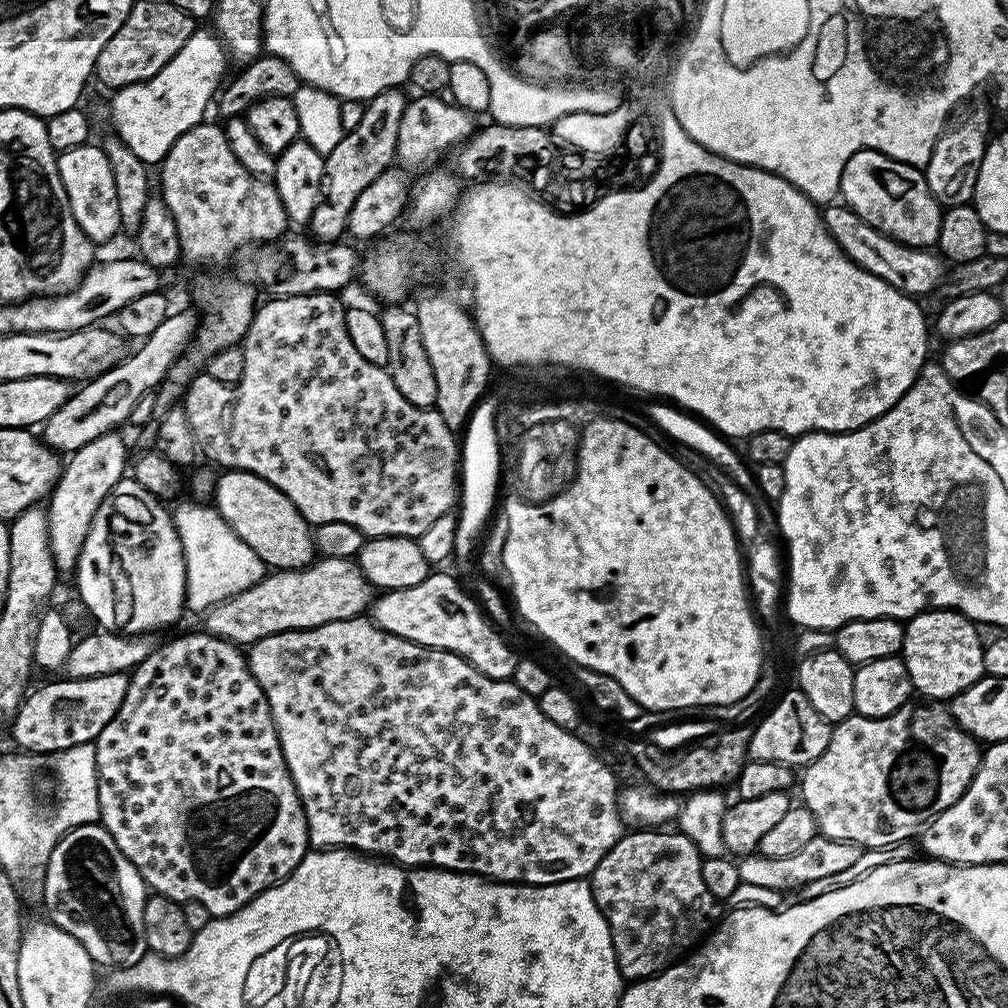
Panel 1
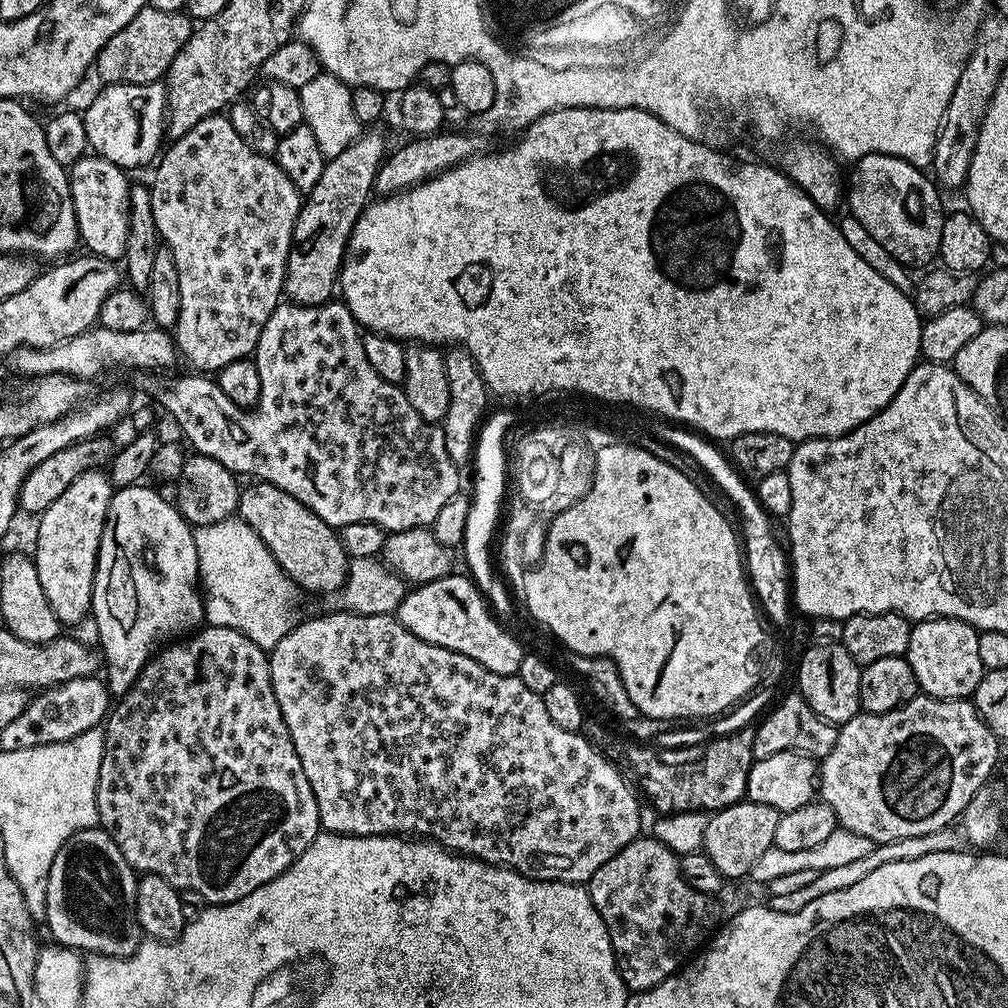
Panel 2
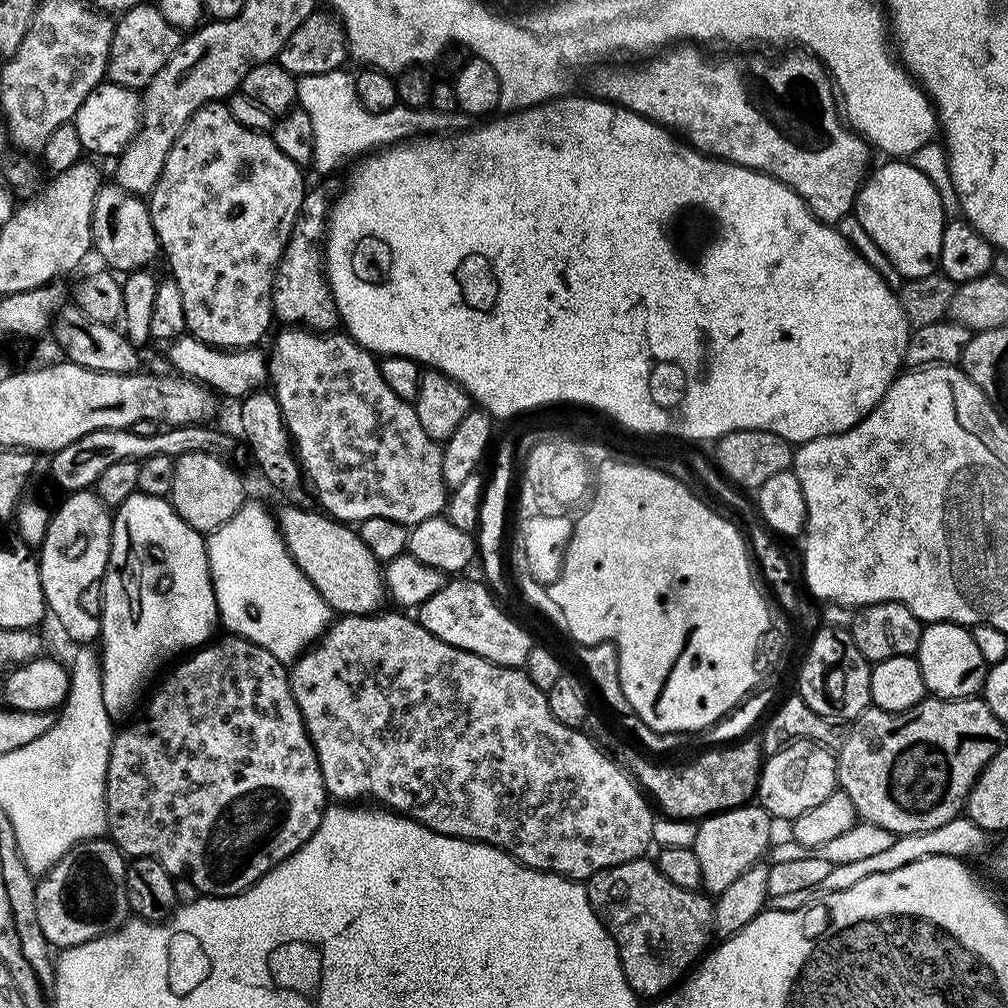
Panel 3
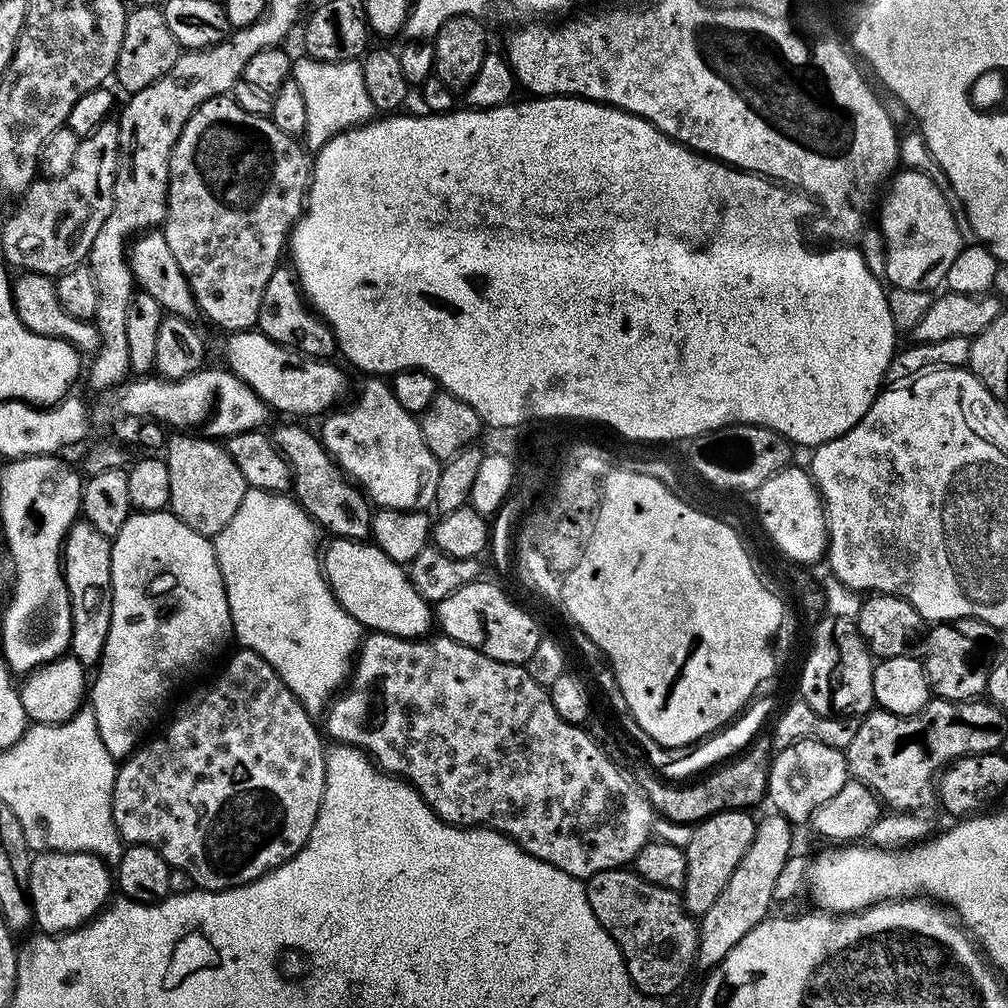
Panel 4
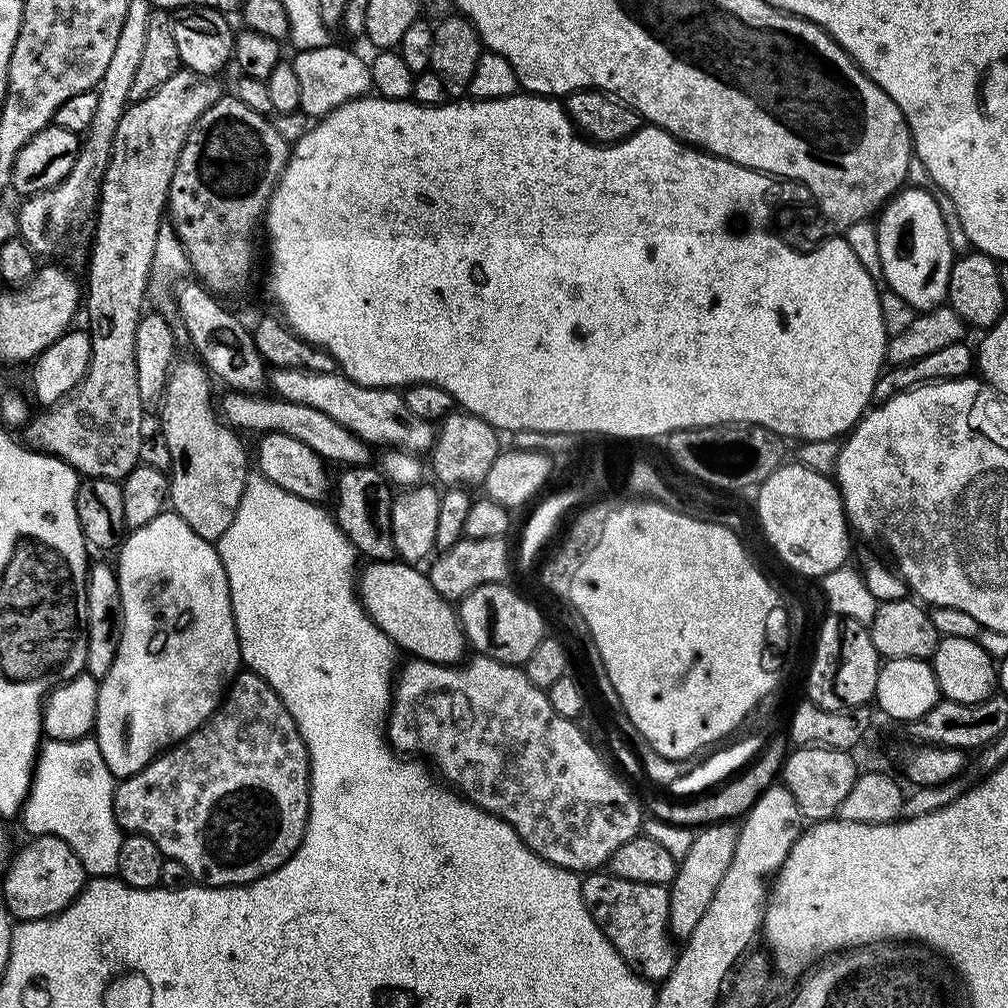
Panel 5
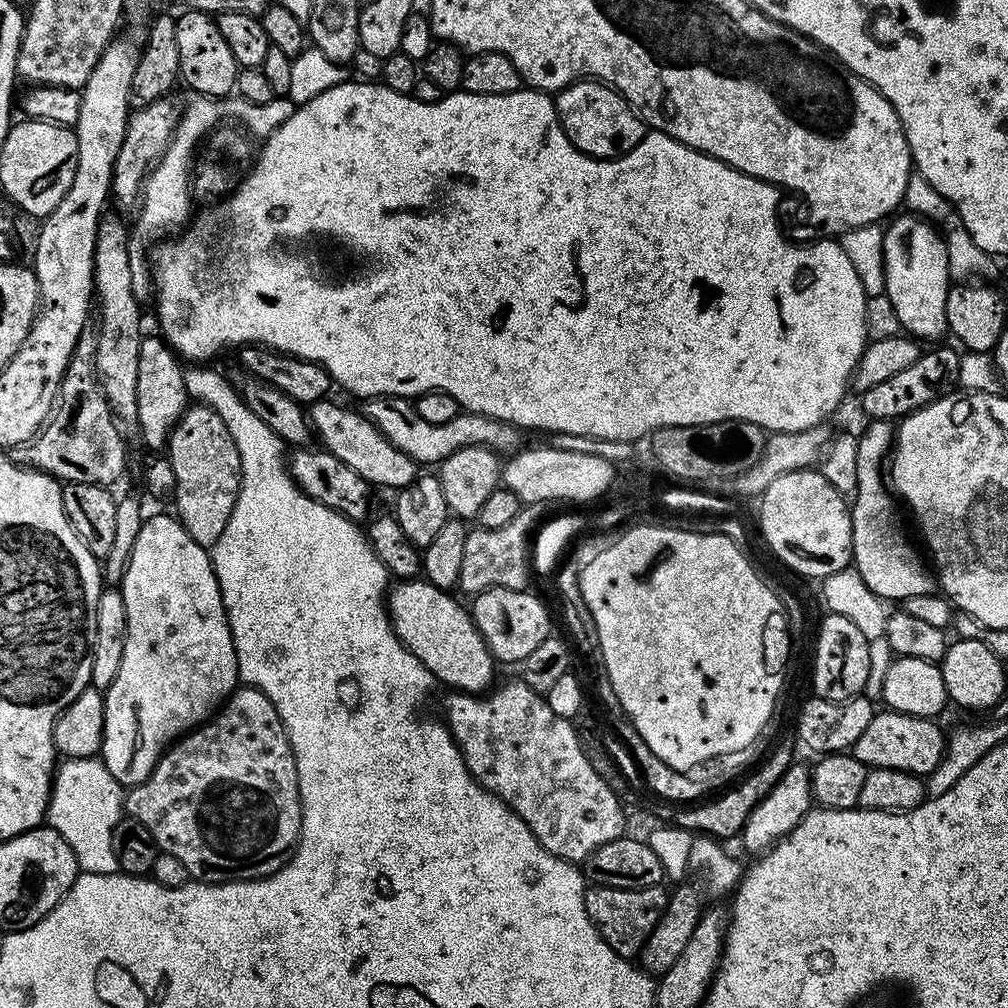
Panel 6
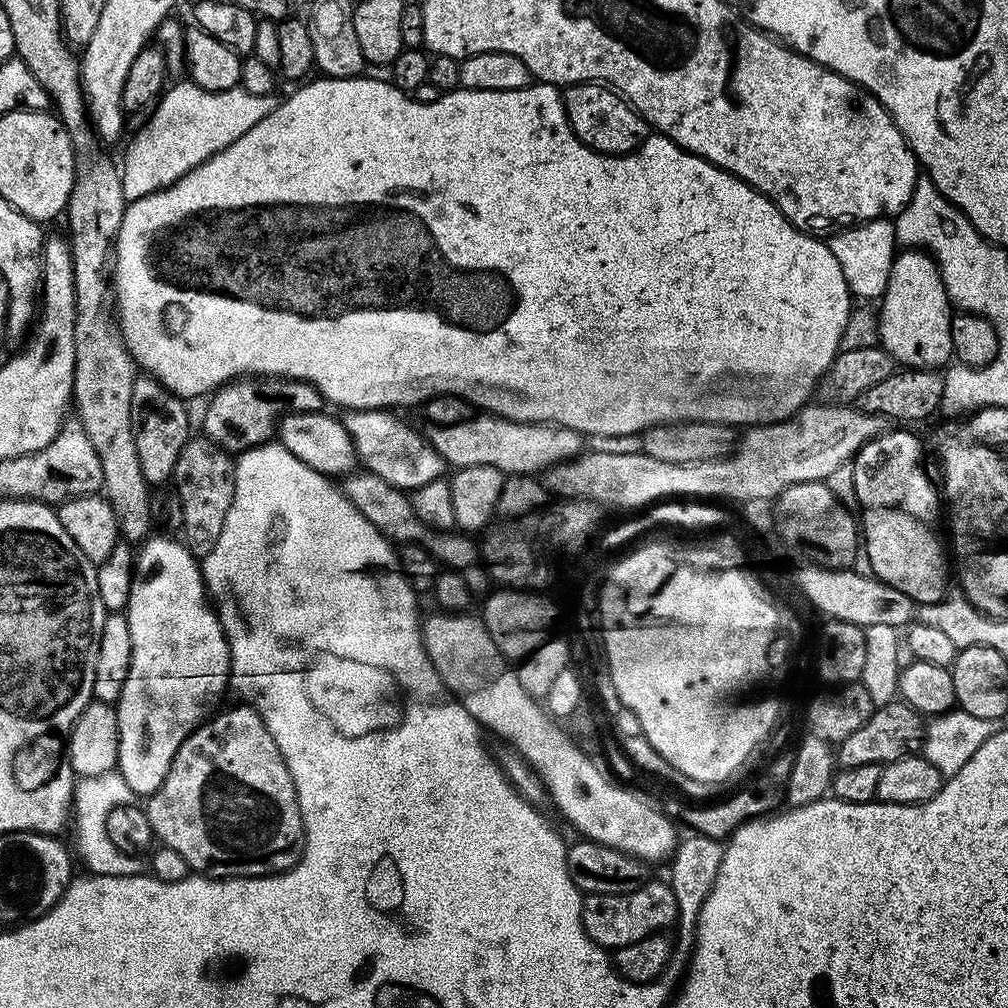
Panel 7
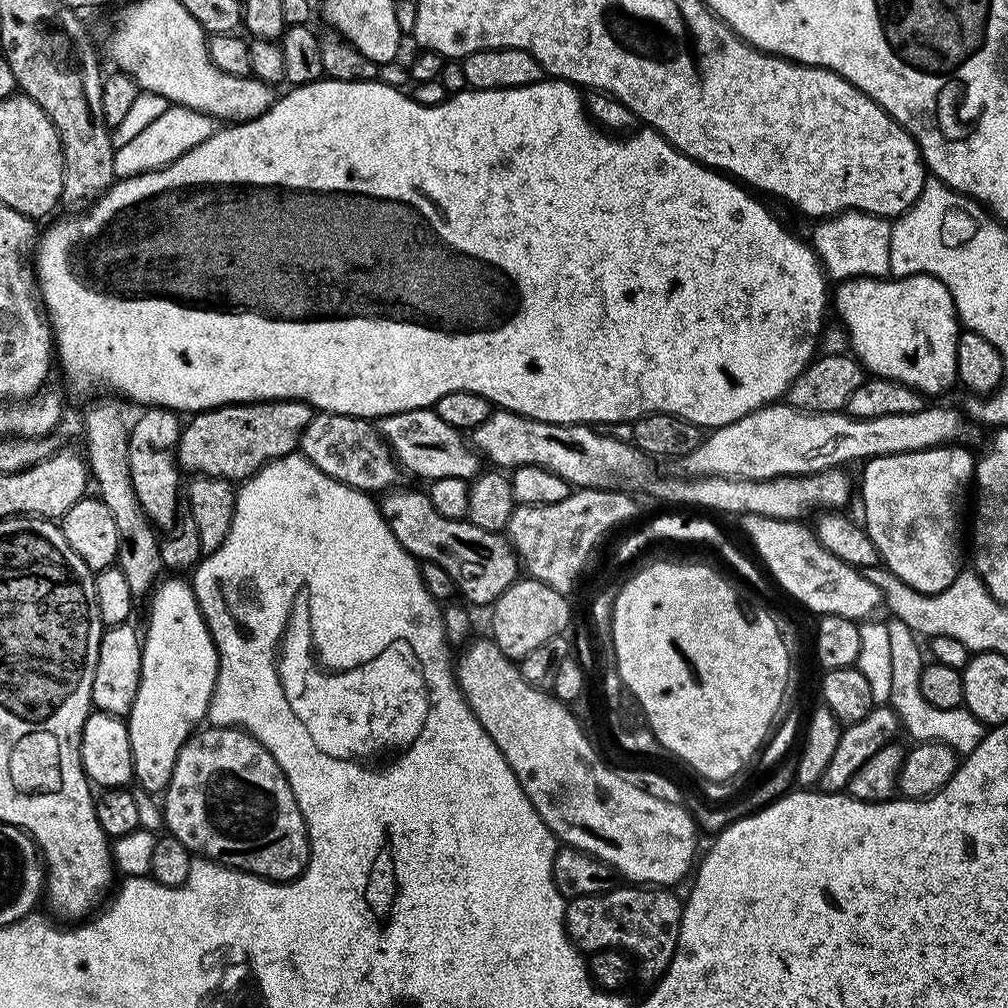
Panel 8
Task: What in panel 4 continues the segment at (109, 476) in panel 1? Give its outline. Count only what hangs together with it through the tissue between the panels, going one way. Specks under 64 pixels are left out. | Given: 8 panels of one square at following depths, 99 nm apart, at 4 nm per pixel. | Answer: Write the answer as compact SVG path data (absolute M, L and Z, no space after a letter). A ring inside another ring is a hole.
M77 522L72 525L64 540L62 553L64 581L72 599L72 642L70 655L84 664L85 669L92 670L99 665L102 650L106 646L106 634L110 630L110 614L112 613L112 597L109 589L112 586L112 540L103 536L94 526L87 522Z

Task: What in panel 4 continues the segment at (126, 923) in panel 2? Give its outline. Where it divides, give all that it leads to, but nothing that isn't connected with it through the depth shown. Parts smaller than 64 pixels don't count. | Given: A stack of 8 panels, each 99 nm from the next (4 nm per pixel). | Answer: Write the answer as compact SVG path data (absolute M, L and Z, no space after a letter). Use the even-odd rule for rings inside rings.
M41 851L32 856L28 871L28 895L34 924L41 933L63 934L81 928L103 912L114 892L109 865L89 852ZM109 895L109 896L108 896Z

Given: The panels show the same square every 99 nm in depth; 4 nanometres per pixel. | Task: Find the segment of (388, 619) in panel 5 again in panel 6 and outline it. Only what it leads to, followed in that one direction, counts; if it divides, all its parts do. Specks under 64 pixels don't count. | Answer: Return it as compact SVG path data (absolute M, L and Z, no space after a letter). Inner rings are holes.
M423 578L397 583L386 597L388 617L392 619L396 637L410 650L410 654L414 654L414 658L418 658L418 662L422 662L422 666L426 666L426 670L430 670L433 681L440 683L441 680L442 683L449 684L447 686L449 689L457 692L487 693L494 684L492 681L494 657L484 645L482 634L472 620L471 611L465 605L463 608L452 595L451 591L429 584Z

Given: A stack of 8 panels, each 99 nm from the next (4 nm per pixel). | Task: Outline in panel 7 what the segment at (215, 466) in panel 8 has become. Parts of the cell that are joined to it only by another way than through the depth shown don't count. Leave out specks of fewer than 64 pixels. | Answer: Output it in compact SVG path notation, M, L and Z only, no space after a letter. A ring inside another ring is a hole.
M284 376L233 379L211 393L208 402L203 435L229 454L239 454L245 448L269 443L277 435L280 417L290 412L318 412L326 404L323 394L314 384L305 380L287 380Z

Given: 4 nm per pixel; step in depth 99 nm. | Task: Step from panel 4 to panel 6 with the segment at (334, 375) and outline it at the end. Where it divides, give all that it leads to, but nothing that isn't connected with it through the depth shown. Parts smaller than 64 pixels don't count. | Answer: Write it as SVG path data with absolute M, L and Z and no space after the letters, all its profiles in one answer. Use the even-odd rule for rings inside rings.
M369 396L363 401L362 411L364 416L370 423L383 434L383 436L394 446L398 446L398 450L402 450L404 454L416 461L417 465L432 464L439 466L443 460L450 458L450 454L454 454L454 450L462 450L466 446L478 446L481 444L483 448L491 448L497 454L512 454L521 447L520 436L521 429L514 424L507 424L501 420L495 420L489 416L483 416L477 412L461 411L460 415L450 418L450 422L442 422L439 426L434 426L434 422L425 422L423 418L418 418L415 403L411 399L403 396Z

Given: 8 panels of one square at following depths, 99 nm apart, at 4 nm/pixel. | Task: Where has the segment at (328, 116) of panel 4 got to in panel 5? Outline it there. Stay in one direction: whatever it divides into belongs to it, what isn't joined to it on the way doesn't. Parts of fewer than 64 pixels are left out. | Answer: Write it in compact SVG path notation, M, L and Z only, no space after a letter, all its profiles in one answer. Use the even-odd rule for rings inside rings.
M329 44L326 47L301 49L294 55L291 63L301 86L300 109L310 118L328 115L346 101L355 100L371 91L369 63L352 50Z

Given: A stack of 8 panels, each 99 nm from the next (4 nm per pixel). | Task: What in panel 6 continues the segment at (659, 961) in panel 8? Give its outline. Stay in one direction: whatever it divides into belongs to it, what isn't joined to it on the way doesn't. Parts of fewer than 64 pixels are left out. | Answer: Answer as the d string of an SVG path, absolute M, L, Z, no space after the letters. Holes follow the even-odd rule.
M592 884L584 889L586 914L590 914L590 922L602 934L602 938L620 956L639 957L646 938L650 938L650 930L658 926L662 914L668 909L668 892L663 887L639 888L638 890L622 890L614 886Z

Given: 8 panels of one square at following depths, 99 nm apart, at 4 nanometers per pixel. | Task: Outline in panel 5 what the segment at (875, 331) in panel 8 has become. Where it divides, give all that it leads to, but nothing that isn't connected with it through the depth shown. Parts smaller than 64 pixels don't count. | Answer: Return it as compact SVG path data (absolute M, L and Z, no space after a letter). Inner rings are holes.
M905 187L884 205L875 225L887 291L906 298L906 302L920 312L941 307L948 299L954 249L950 234L946 234L946 222L942 222L942 210L938 210L931 191Z

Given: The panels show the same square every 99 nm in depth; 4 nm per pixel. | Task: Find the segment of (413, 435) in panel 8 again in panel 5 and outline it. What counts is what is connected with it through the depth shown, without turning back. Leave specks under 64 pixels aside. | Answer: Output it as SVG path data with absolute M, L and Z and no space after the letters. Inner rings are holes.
M225 391L225 396L218 400L218 412L225 424L231 428L243 430L245 433L256 431L281 432L290 434L290 438L298 438L298 442L306 442L310 450L314 450L325 462L332 460L339 466L367 465L369 463L369 445L360 440L346 426L338 426L334 418L322 414L322 410L314 410L314 406L302 406L298 402L290 402L279 398L267 400L267 395L250 392Z

